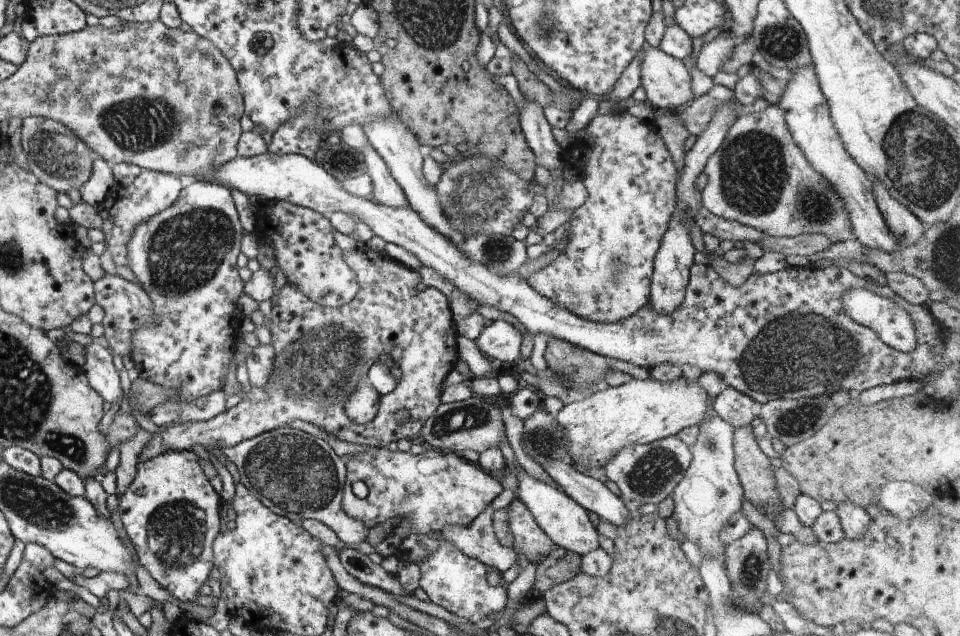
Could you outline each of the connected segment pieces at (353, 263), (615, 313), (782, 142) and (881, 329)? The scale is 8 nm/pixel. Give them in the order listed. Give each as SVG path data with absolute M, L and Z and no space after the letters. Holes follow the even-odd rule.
M359 248L344 252L343 257L356 273L359 282L358 292L348 304L340 308L321 307L304 296L296 285L288 282L281 289L278 300L272 302L267 325L272 328L271 345L276 356L275 367L269 380L270 387L267 389L270 394L268 401L258 401L252 397L240 401L236 406L207 421L175 422L172 426L160 426L158 432L151 434L149 442L139 454L138 461L151 459L168 451L192 451L196 444L204 446L206 450L210 446L218 446L220 449L233 447L263 432L289 426L290 422L296 419L311 422L322 430L329 429L329 432L340 440L375 448L386 447L390 442L398 442L401 438L418 440L424 423L440 406L443 380L460 359L456 345L457 325L453 320L452 306L440 290L423 285L418 271L379 254L378 251L368 249L365 252ZM382 353L389 354L399 364L401 379L388 396L380 395L380 408L372 422L355 424L344 414L344 402L358 389L360 380L367 380L370 367L378 362ZM400 410L408 412L408 421L404 424L396 418L396 412Z
M629 112L620 115L611 115L607 118L601 118L601 116L596 114L592 121L593 122L588 123L585 127L588 136L592 138L592 143L587 143L586 141L578 142L579 146L583 145L587 146L587 148L584 148L583 154L581 150L579 150L576 156L584 156L583 168L581 168L581 170L579 169L578 172L580 172L580 180L587 188L588 198L582 206L572 211L572 216L569 220L569 232L565 236L567 241L565 242L563 250L559 252L559 255L555 258L555 262L544 267L541 271L532 273L526 281L543 297L549 298L556 306L569 310L576 316L584 317L585 319L596 321L597 323L617 323L621 320L626 320L628 317L636 314L643 306L650 304L651 280L655 256L660 248L663 234L668 230L669 220L677 204L677 194L675 193L678 178L677 166L674 166L672 155L670 155L670 152L666 149L664 141L660 138L653 124L643 121Z
M771 104L763 112L750 110L734 120L724 142L710 156L703 172L708 176L708 182L701 191L702 204L716 216L741 222L757 228L764 235L776 237L795 237L810 232L830 237L832 242L854 238L842 199L831 184L810 166L791 135L784 113L776 104Z
M848 289L841 296L841 301L847 310L847 313L858 324L864 325L873 331L885 342L897 351L903 353L912 352L917 345L917 336L912 317L907 310L900 304L882 295L877 295L868 289Z

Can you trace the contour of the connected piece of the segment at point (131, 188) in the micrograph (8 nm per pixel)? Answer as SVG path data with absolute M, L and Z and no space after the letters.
M142 170L134 182L127 187L121 186L119 190L116 189L116 186L110 188L106 198L98 207L98 212L105 218L101 230L105 236L106 248L111 252L116 265L128 266L128 243L135 228L155 214L160 214L172 206L182 189L182 184L177 175L148 170Z

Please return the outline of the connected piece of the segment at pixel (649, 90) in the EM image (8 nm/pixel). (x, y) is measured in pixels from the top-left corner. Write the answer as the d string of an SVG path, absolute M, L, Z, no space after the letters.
M647 42L641 50L643 50L639 66L641 86L646 92L647 102L654 110L659 112L664 108L671 111L679 111L694 100L690 74L688 74L686 67L684 67L682 59L670 56L660 47L650 46Z

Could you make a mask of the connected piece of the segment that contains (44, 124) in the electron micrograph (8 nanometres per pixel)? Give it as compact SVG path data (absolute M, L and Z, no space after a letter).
M26 117L21 126L21 144L26 154L27 164L41 182L67 193L70 188L79 188L89 179L91 166L93 165L93 152L74 134L64 123L46 117Z

